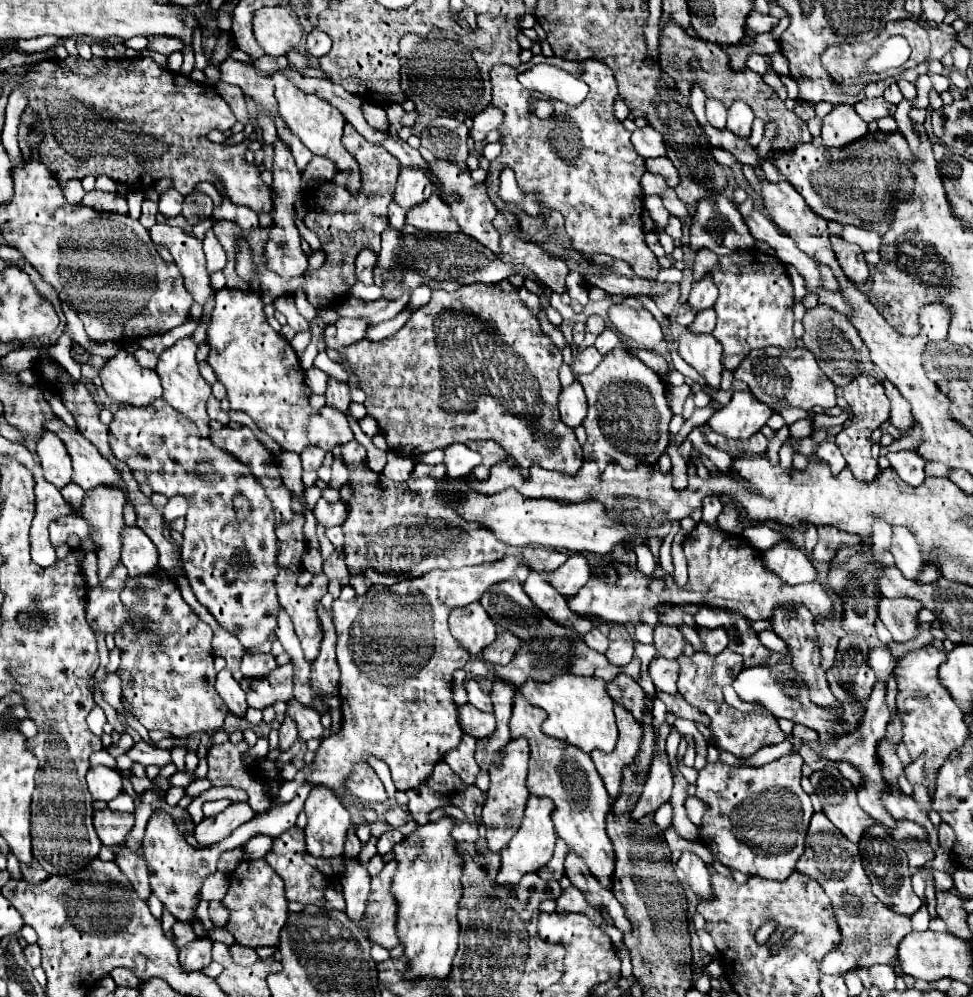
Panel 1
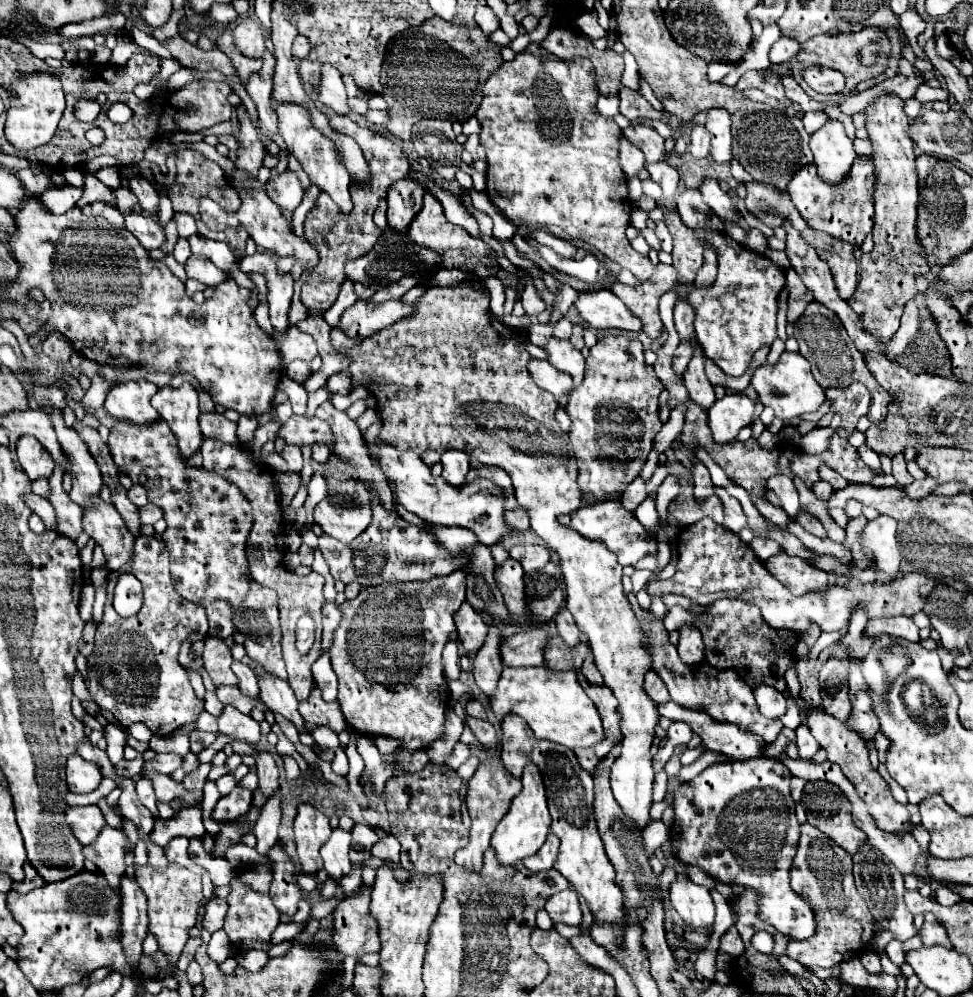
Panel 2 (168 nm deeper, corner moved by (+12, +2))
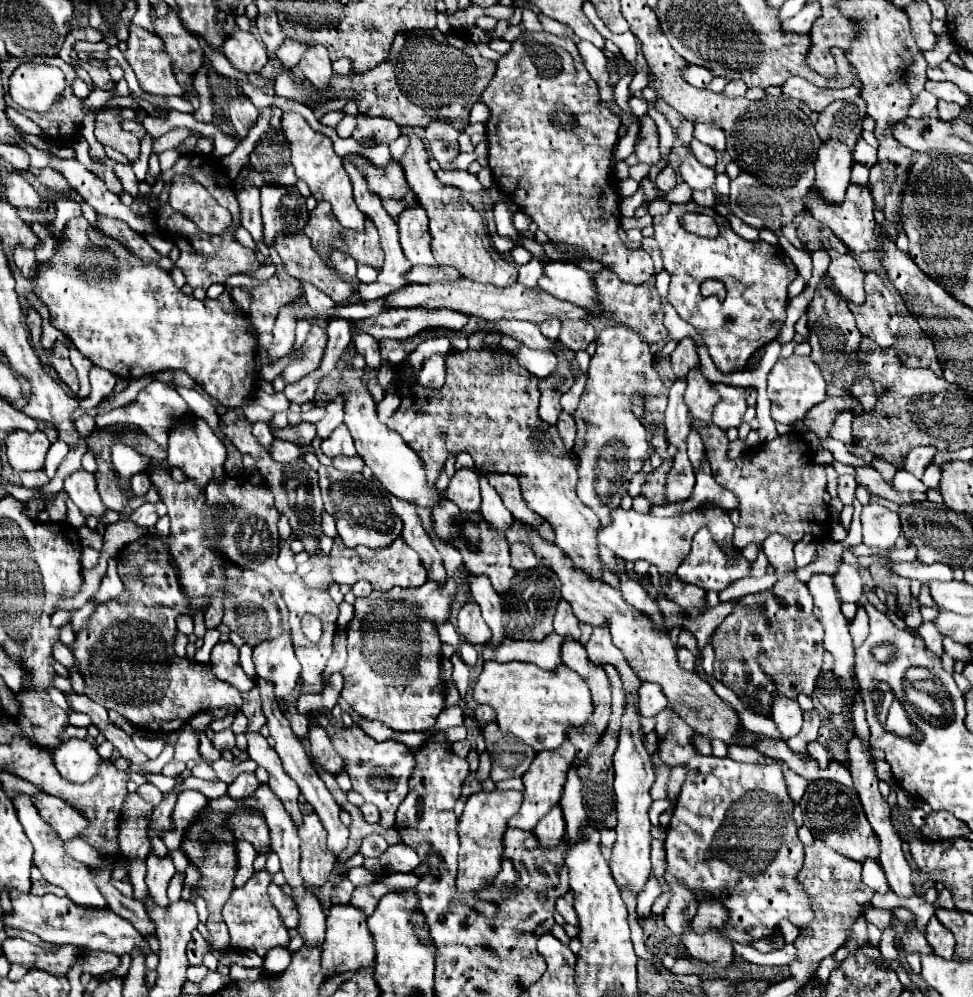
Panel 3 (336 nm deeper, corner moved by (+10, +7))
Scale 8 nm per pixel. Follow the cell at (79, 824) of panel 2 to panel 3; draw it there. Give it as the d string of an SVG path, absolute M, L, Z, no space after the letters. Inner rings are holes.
M37 792L31 798L33 798L33 806L41 810L41 818L45 818L63 840L77 838L77 834L89 824L87 818L83 818L73 806L69 806L65 800L57 796Z

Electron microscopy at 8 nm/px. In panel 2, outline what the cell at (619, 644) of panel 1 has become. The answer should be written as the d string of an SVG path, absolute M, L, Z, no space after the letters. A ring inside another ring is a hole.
M553 637L551 647L545 649L545 659L549 669L567 669L567 671L579 671L587 653L591 651L589 643L579 643L575 647L567 647L561 639Z

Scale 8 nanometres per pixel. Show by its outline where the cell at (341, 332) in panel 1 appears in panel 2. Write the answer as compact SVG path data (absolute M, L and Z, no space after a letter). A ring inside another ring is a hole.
M399 299L389 303L365 303L357 301L341 315L341 329L351 339L365 339L377 331L393 325L395 321L413 315L413 305L405 305Z

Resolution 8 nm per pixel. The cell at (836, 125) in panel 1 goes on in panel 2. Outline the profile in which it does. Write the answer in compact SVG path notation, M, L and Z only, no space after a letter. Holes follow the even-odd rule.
M827 119L827 123L811 135L809 147L815 155L819 175L829 183L839 183L857 157L853 139L845 133L843 123L837 119Z

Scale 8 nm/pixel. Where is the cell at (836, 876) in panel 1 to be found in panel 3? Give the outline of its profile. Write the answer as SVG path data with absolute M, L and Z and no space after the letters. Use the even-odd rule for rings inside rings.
M817 838L813 846L805 848L805 864L797 874L797 882L801 882L801 888L813 906L815 920L809 922L809 926L799 928L799 936L793 942L797 948L795 962L803 962L809 972L815 972L823 958L835 954L835 950L845 944L851 922L855 922L859 912L863 912L863 904L871 900L873 890L861 880L861 864L829 850L821 838Z

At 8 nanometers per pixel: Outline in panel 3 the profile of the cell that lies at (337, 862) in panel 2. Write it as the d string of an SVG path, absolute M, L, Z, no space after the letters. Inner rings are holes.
M257 678L257 686L259 686L261 698L263 698L263 714L265 714L265 718L267 718L267 728L269 728L271 738L275 740L275 752L279 754L285 772L299 784L301 794L303 794L305 800L313 806L313 810L319 814L319 818L321 818L325 830L329 832L329 840L327 840L329 850L331 850L333 854L339 854L341 850L345 850L347 840L349 840L349 828L345 828L345 826L341 824L341 820L339 820L339 812L341 812L341 810L339 810L335 798L331 796L331 792L327 790L325 782L319 778L317 770L313 768L313 764L311 764L311 760L309 760L309 756L307 756L303 744L301 744L301 742L297 740L297 736L293 734L293 730L291 730L291 726L289 726L289 720L285 718L283 710L279 708L279 698L273 694L273 682L265 682L263 678Z

